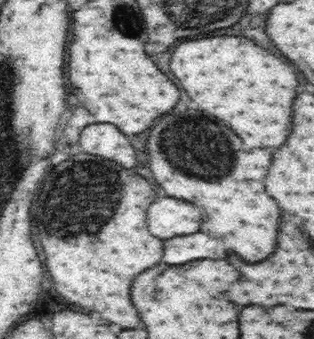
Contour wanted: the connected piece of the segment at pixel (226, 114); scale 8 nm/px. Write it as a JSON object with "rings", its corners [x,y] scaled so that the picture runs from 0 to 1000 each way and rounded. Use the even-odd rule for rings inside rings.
{"rings":[[[688,106],[567,130],[541,171],[541,212],[573,236],[580,260],[631,307],[637,324],[701,354],[720,354],[739,372],[739,383],[764,407],[777,407],[777,425],[790,437],[828,437],[828,431],[885,437],[911,419],[930,366],[930,301],[943,289],[943,254],[949,254],[930,189],[898,183],[885,165],[828,142],[803,118],[752,106]]]}

